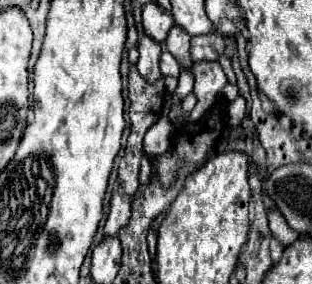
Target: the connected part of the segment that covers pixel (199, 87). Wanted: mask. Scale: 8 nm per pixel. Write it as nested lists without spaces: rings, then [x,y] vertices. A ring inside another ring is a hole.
[[[194,63],[194,95],[198,99],[196,107],[190,111],[188,119],[200,119],[206,115],[206,107],[216,101],[216,93],[226,85],[226,75],[222,67],[214,63]]]

